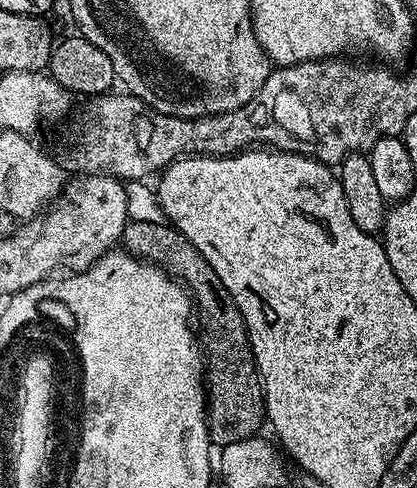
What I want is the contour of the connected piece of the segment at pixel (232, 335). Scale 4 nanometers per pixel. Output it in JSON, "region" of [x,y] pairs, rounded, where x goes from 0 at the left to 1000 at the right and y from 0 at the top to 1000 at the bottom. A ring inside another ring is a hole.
{"region":[[[307,453],[290,492],[302,514],[317,523],[376,541],[422,572],[436,574],[460,605],[489,719],[499,885],[508,908],[532,918],[619,891],[626,869],[638,863],[631,787],[614,758],[585,645],[571,635],[518,553],[472,512],[472,504],[453,496],[417,461],[393,453]]]}

